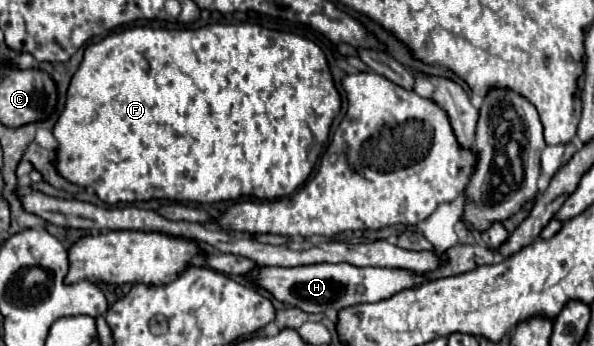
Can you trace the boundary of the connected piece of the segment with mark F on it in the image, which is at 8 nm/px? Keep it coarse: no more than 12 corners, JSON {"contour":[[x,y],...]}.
{"contour":[[257,24],[85,49],[55,169],[103,203],[279,199],[341,109]]}

